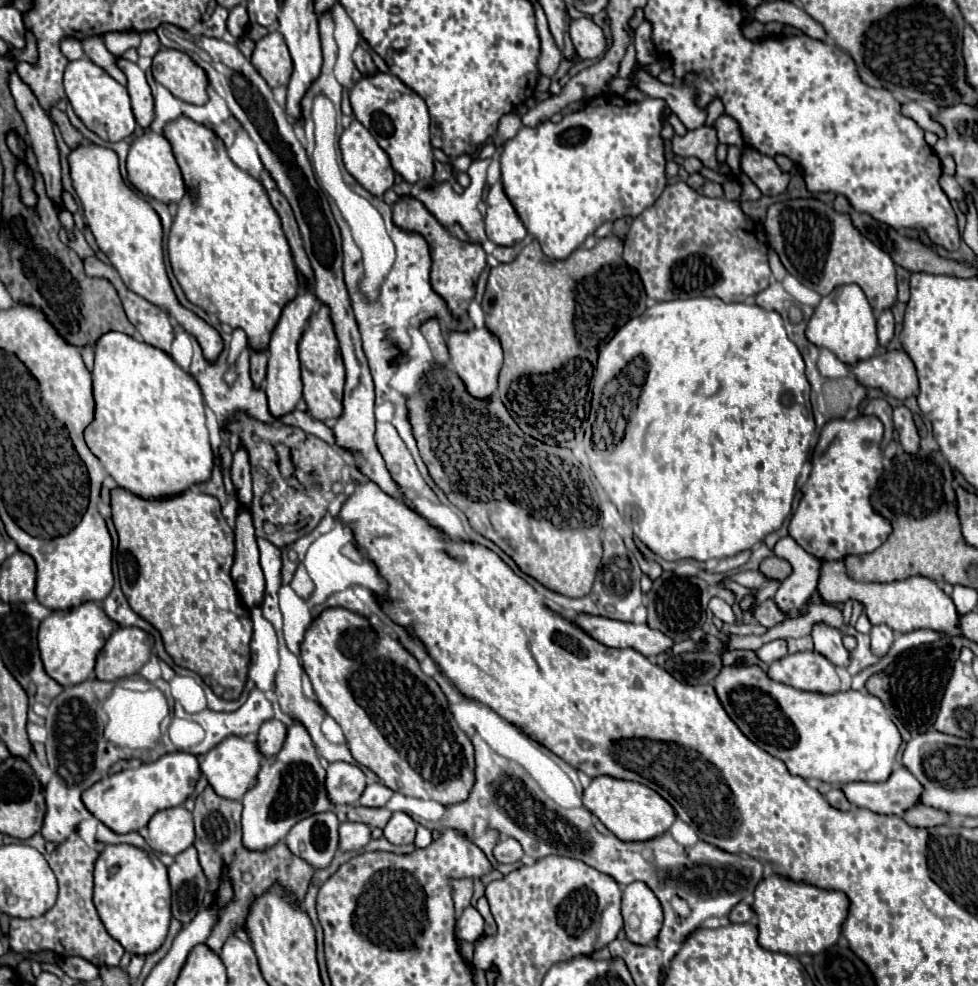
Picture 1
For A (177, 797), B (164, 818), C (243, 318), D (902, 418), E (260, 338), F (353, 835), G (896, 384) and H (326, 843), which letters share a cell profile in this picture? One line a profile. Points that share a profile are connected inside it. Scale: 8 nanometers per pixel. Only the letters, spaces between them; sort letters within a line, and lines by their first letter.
A
B
C E
D
F
G
H

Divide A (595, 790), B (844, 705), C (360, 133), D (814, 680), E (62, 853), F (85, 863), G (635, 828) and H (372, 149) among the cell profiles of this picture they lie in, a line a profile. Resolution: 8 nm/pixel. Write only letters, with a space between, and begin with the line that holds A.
A G
B
C H
D
E F

